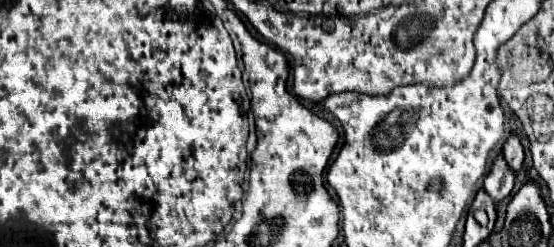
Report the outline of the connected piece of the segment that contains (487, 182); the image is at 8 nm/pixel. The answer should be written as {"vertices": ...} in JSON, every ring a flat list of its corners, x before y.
{"vertices":[[502,154,494,160,492,170,484,178,484,190,494,202,502,202,514,188,514,172,506,166]]}

